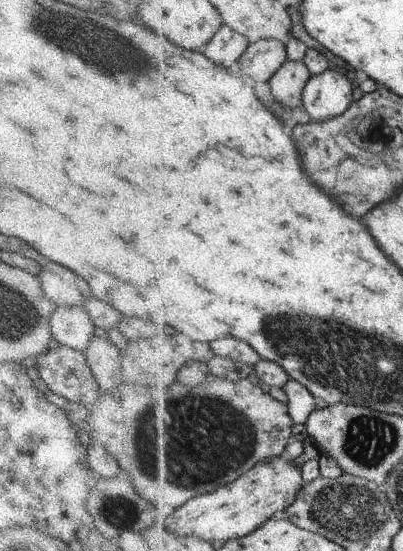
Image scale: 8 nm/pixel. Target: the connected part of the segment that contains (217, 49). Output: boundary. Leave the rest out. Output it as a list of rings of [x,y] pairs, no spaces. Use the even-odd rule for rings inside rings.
[[[225,23],[216,37],[204,48],[204,52],[213,62],[228,68],[241,61],[250,44],[249,37]]]

